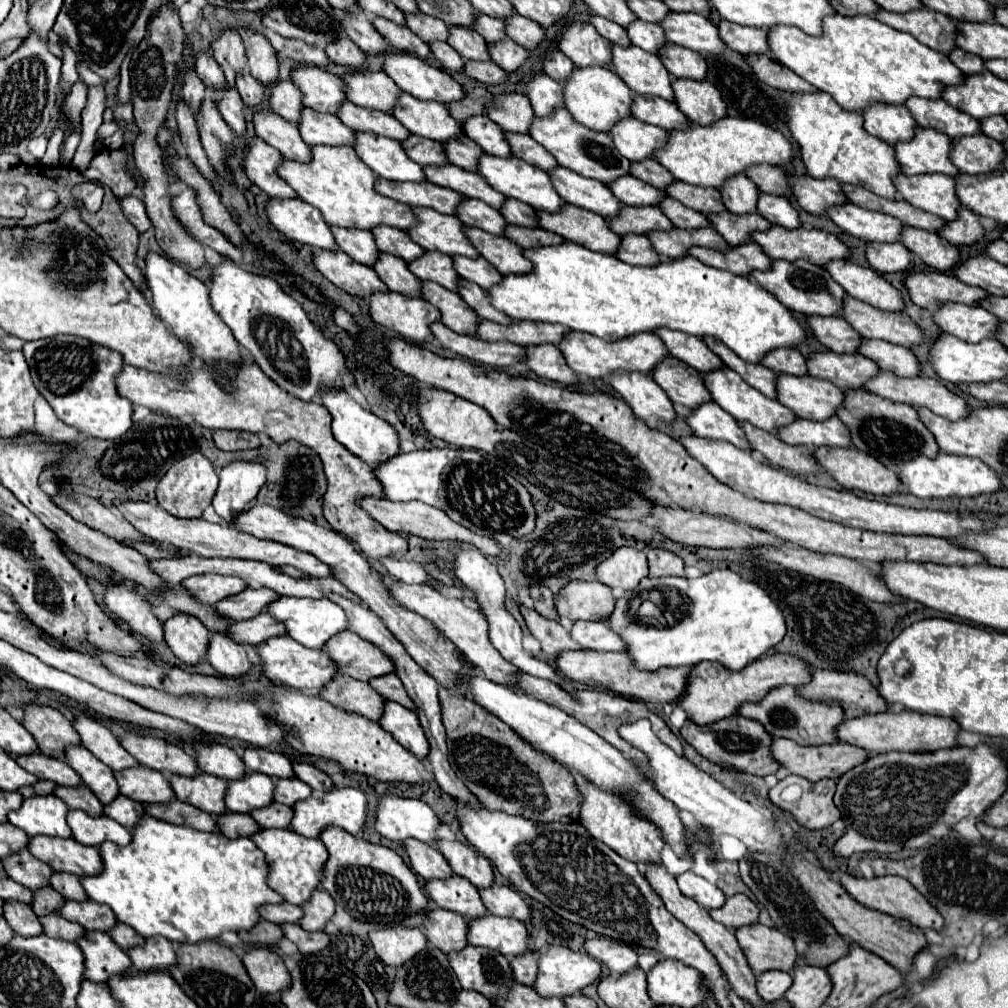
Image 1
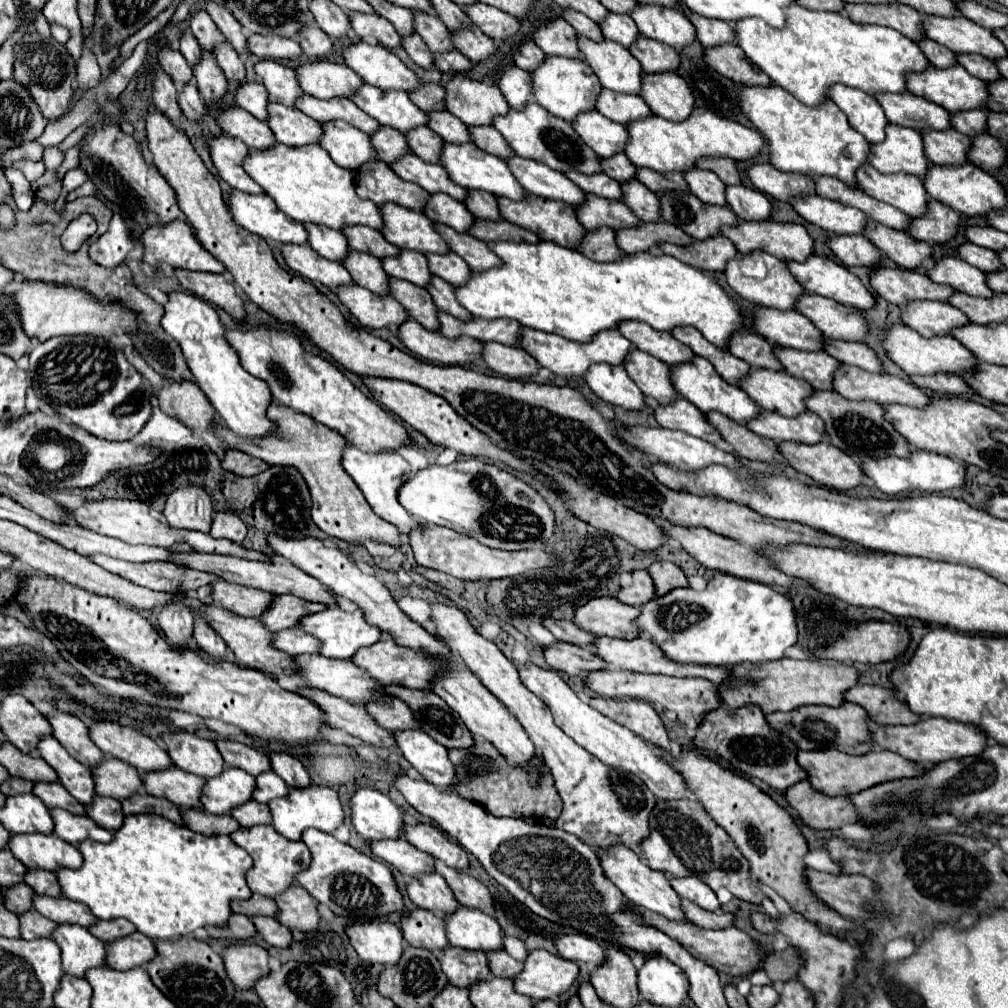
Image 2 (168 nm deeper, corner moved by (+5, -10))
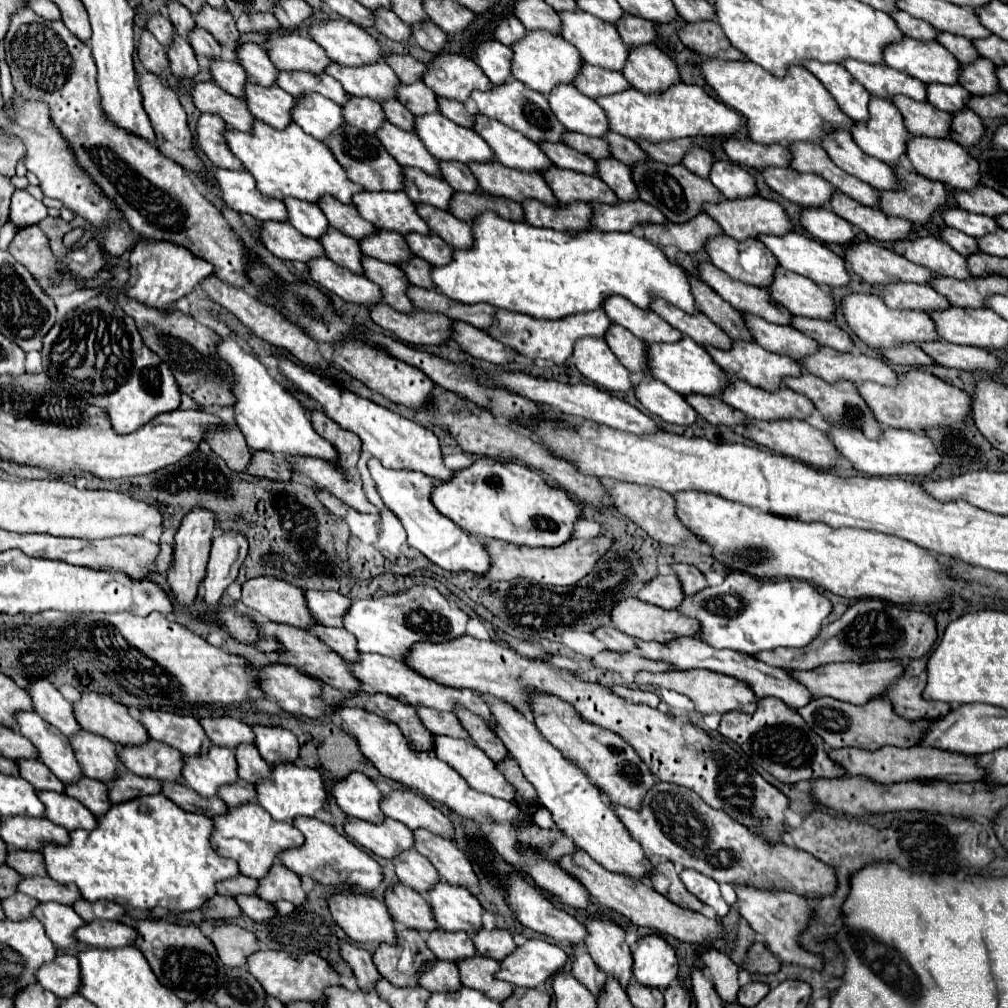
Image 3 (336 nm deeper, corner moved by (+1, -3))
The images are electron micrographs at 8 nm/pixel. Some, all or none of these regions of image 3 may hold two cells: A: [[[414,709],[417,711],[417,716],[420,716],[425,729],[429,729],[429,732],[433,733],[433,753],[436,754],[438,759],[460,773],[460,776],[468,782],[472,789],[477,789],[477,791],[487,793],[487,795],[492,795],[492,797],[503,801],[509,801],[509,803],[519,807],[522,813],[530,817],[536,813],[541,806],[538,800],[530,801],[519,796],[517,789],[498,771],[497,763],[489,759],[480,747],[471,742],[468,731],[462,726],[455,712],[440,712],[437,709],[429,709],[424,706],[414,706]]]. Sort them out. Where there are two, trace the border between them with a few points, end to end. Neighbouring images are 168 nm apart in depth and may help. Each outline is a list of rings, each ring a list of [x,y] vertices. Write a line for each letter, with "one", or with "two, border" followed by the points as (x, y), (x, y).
A: two, border (433, 736), (441, 734), (470, 741)

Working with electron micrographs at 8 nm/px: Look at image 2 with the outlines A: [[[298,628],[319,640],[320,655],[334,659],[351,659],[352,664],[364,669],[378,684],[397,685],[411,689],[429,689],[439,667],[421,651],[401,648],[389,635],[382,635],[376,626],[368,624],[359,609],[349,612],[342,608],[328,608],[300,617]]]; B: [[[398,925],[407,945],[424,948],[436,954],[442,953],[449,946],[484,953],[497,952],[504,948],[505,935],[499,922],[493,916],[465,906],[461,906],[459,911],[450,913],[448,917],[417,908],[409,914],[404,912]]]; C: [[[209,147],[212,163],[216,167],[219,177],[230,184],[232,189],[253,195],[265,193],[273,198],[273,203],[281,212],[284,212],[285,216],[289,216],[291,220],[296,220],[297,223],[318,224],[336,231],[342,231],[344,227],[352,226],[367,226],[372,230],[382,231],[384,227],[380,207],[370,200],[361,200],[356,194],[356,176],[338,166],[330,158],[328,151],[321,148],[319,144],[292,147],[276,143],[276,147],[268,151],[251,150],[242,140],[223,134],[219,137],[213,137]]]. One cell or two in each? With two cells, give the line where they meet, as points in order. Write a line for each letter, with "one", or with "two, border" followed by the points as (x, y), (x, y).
A: two, border (382, 636), (373, 643), (361, 647), (351, 658)
B: two, border (445, 917), (444, 932), (451, 945)
C: two, border (251, 150), (247, 154), (242, 168), (265, 192)

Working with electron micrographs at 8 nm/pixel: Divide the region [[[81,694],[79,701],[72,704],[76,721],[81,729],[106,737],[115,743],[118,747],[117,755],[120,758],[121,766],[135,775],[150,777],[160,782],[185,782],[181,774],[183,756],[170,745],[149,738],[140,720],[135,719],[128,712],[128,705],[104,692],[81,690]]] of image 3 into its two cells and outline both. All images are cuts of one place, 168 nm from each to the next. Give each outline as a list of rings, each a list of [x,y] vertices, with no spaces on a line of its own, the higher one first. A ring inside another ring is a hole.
[[[81,690],[81,694],[79,701],[72,704],[73,713],[81,729],[106,737],[117,747],[142,745],[149,739],[144,725],[128,712],[128,705],[104,692]]]
[[[149,738],[137,746],[119,746],[117,750],[121,766],[142,777],[150,777],[160,782],[185,782],[181,774],[183,756],[160,741]]]

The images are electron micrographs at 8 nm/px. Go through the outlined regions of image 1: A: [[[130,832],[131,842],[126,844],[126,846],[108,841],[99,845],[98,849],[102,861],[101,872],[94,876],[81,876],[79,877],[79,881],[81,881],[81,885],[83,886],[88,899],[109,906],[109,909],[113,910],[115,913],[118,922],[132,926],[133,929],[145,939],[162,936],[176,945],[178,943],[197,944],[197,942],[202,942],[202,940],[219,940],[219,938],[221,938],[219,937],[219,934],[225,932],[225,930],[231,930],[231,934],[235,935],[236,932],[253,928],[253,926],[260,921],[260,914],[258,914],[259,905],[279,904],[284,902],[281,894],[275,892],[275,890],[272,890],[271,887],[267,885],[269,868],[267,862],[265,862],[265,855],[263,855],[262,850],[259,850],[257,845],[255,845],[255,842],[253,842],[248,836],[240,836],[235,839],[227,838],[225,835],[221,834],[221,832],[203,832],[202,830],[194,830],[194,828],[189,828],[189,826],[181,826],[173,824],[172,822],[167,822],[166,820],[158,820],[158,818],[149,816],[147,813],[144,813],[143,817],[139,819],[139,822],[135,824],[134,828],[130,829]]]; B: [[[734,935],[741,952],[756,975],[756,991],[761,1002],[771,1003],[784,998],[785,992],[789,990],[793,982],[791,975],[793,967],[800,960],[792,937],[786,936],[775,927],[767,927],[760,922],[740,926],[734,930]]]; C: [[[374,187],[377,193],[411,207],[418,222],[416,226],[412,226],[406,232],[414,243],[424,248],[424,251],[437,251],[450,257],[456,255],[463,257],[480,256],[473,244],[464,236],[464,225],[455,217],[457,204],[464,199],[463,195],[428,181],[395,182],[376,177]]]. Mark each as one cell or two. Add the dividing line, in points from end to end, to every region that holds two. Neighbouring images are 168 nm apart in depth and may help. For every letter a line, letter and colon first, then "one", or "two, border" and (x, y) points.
A: one
B: two, border (790, 974), (787, 971), (770, 969), (756, 975)
C: two, border (411, 207), (423, 205), (442, 213), (454, 215)

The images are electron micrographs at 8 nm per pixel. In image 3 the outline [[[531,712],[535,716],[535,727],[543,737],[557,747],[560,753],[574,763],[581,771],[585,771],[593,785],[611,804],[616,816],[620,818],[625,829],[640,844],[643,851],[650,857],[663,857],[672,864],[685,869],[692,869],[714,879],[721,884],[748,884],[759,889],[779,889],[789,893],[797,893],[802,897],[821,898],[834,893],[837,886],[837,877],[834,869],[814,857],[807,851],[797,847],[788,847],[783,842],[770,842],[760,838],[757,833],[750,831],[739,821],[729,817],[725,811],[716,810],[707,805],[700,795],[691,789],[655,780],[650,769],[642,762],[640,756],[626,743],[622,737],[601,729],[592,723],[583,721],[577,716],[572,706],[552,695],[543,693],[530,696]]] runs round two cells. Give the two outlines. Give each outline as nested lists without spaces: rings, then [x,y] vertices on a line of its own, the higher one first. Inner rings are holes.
[[[543,693],[533,694],[530,696],[530,703],[538,731],[566,759],[572,761],[581,771],[585,771],[590,782],[599,788],[611,804],[635,810],[640,808],[644,795],[655,785],[656,780],[629,743],[612,731],[583,721],[572,706],[559,697]]]
[[[657,780],[640,804],[638,810],[622,805],[613,805],[616,816],[620,818],[625,829],[640,844],[643,851],[650,857],[663,857],[672,864],[685,869],[692,869],[714,879],[721,884],[748,884],[759,889],[779,889],[789,893],[797,893],[802,897],[821,898],[834,893],[837,886],[837,877],[834,869],[814,857],[807,851],[797,847],[788,847],[783,842],[770,842],[760,838],[757,833],[750,831],[739,821],[729,817],[725,811],[716,810],[707,805],[700,795],[691,789]]]

